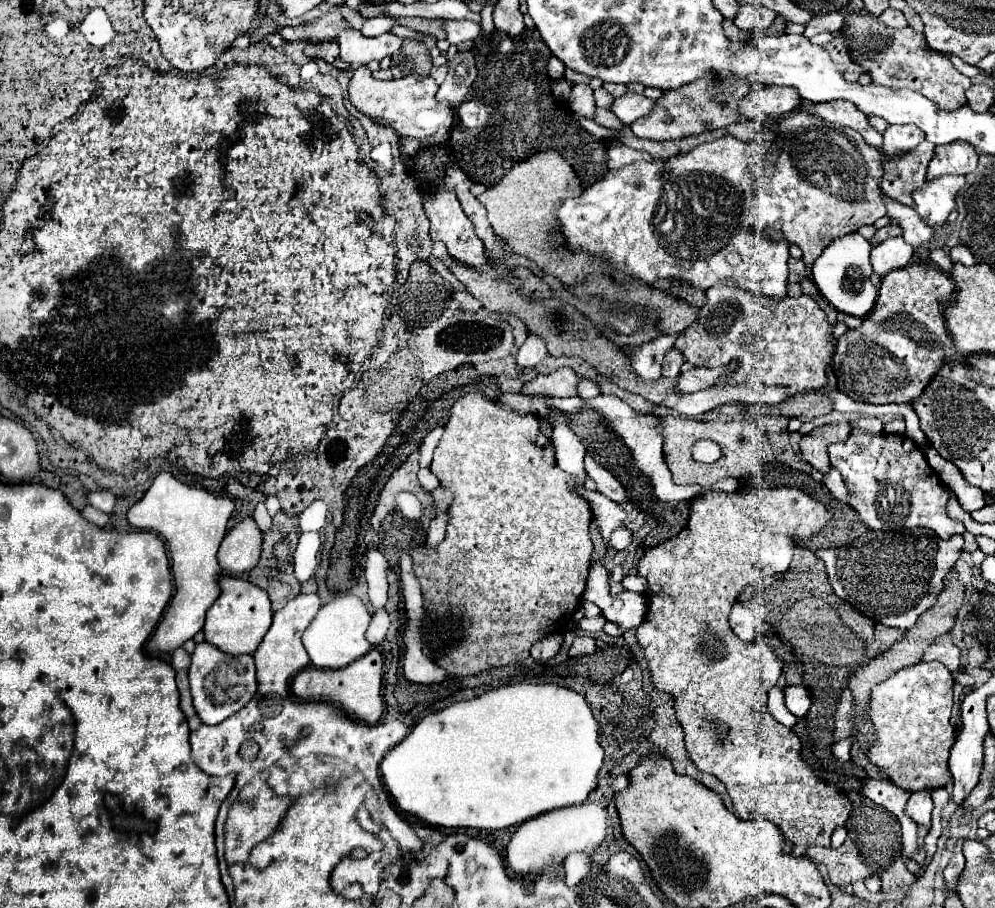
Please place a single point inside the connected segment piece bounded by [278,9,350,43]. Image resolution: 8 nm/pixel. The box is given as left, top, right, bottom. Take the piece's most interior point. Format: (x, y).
(326, 28)

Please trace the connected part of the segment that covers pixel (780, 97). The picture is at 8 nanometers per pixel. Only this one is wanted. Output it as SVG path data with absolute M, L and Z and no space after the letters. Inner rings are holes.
M758 87L752 89L738 105L738 113L744 119L782 117L800 105L800 95L792 87Z

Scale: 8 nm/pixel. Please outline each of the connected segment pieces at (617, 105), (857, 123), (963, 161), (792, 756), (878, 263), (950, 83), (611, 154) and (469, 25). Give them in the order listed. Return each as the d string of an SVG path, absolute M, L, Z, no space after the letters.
M632 91L624 93L622 97L616 97L614 103L612 103L612 111L626 125L630 125L632 121L648 115L648 111L652 111L652 107L654 107L652 99L648 99L640 93L632 93Z
M836 99L836 101L828 101L828 103L816 103L816 105L808 107L806 111L814 117L828 121L828 123L850 127L850 129L858 131L868 145L872 145L876 149L882 147L882 135L876 129L872 129L868 125L866 115L856 111L856 107L852 107L852 103L848 103L848 101Z
M950 143L948 147L936 147L934 157L928 165L926 179L940 175L970 175L978 163L978 153L968 143Z
M796 487L752 489L750 493L708 491L690 501L686 529L648 549L638 563L638 575L646 579L648 611L644 621L636 627L636 639L644 649L652 685L674 697L676 719L684 729L690 759L700 771L716 775L726 785L734 813L740 819L766 819L778 825L784 837L794 845L792 855L796 857L804 855L812 845L830 847L832 831L848 819L850 801L834 785L816 777L810 765L800 757L800 739L768 713L768 691L782 673L782 661L766 643L746 643L738 639L728 625L728 613L746 585L788 571L796 543L816 535L830 519L832 511L824 503Z
M900 237L886 239L884 243L872 247L870 251L872 271L880 277L888 275L890 271L904 269L912 261L912 257L914 257L914 247L904 243L904 239Z
M864 9L852 11L848 15L848 23L850 27L846 39L852 49L850 53L856 59L856 63L872 77L874 83L892 89L912 89L934 101L938 107L944 107L944 111L952 111L952 107L966 105L964 93L972 85L972 81L958 73L948 57L926 49L924 35L912 31L910 27L904 27L904 31L888 31Z
M612 145L608 149L608 155L606 155L606 163L610 169L620 169L624 165L630 165L634 161L652 161L652 157L644 151L636 151L636 149L630 149L626 145Z
M444 19L442 21L442 29L446 33L446 41L452 45L458 45L462 41L470 41L476 39L480 35L480 25L474 21L452 21L452 19Z

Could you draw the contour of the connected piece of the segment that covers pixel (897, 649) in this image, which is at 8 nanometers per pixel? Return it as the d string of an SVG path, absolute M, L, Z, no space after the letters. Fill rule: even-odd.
M952 569L952 571L946 575L946 579L944 579L944 589L942 589L942 593L936 597L936 603L934 603L928 611L924 611L924 613L920 615L920 619L916 621L916 625L914 625L912 629L904 631L904 637L902 637L892 649L884 651L882 655L878 655L876 659L872 659L868 665L858 667L856 671L852 671L852 675L848 677L846 689L852 691L852 697L854 697L854 703L856 703L854 709L858 709L858 711L864 713L864 711L866 711L866 705L868 705L870 689L872 689L874 685L878 685L880 681L888 679L888 675L896 673L896 671L902 669L902 667L908 667L908 665L918 663L918 661L922 659L926 647L930 647L936 637L940 637L942 633L948 633L948 631L952 629L954 619L956 619L956 611L958 611L958 607L962 605L962 599L964 599L964 585L960 585L958 573Z

